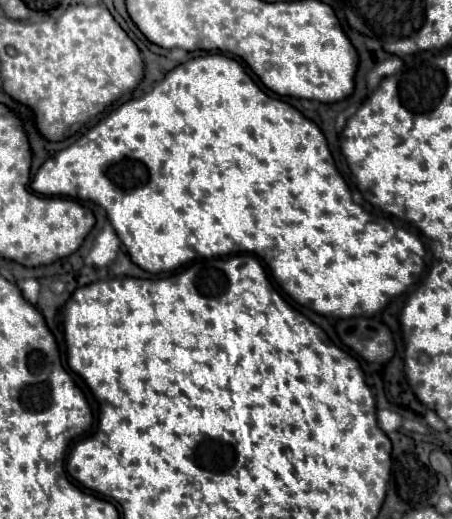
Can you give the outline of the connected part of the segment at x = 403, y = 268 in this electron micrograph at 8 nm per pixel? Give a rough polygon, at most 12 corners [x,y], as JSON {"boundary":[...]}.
{"boundary":[[192,58],[48,158],[134,264],[256,254],[372,316],[424,244],[320,128]]}

